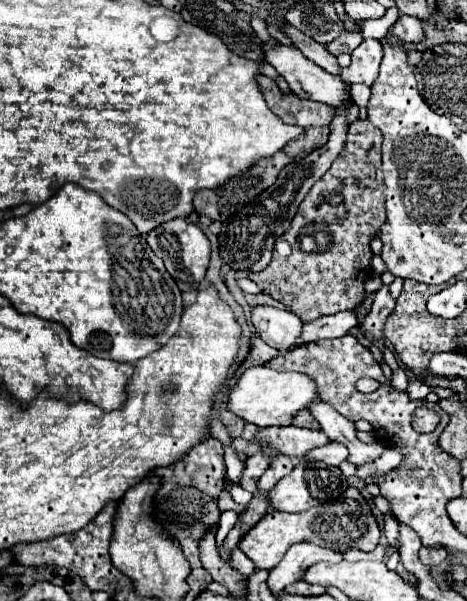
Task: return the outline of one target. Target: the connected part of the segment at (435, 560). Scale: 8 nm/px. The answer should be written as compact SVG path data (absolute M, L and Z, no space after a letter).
M422 547L420 549L420 561L428 567L434 567L434 565L440 565L442 561L446 561L448 553L446 549L428 549L428 547Z

